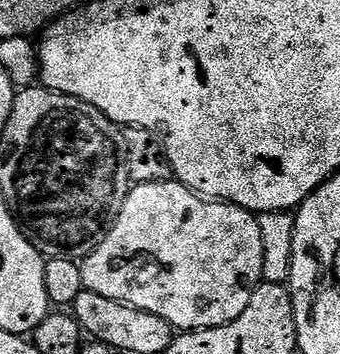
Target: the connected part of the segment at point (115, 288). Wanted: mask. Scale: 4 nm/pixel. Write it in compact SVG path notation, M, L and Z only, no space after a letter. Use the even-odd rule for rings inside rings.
M177 180L169 182L139 182L129 187L130 195L126 199L121 199L116 210L116 217L112 225L106 232L106 237L102 243L81 259L82 285L87 290L96 292L100 296L108 296L108 300L122 302L125 306L131 306L144 312L152 312L152 316L160 316L169 326L173 326L175 331L189 332L191 330L207 330L228 324L248 308L248 300L252 300L254 289L262 281L262 269L264 268L264 240L260 240L260 224L258 215L250 211L234 206L231 202L219 202L217 200L207 200L190 190L185 184Z

